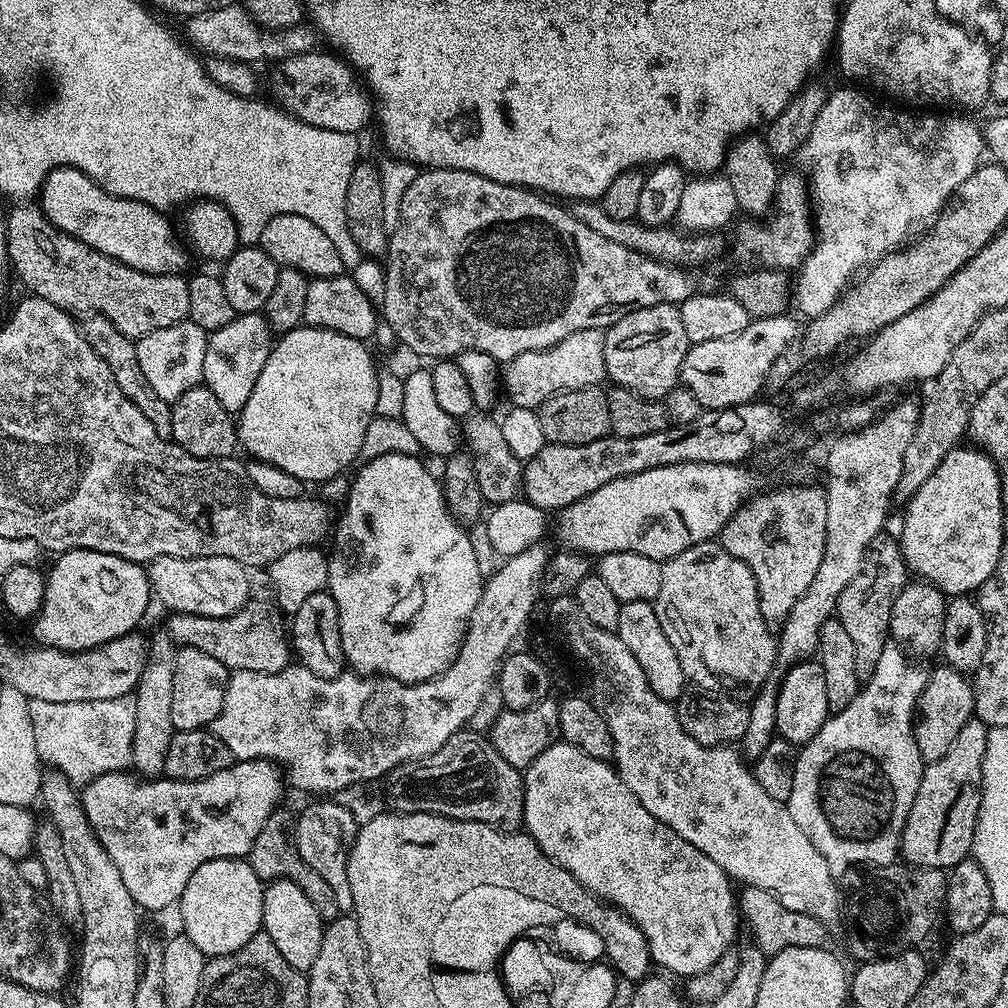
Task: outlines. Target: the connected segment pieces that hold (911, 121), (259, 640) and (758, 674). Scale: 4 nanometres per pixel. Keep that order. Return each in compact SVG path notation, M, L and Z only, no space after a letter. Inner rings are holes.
M856 86L848 87L852 88L840 88L829 95L798 153L798 160L812 168L810 200L814 205L815 232L814 243L794 276L795 283L796 280L800 283L800 289L794 292L794 308L796 304L804 318L821 316L830 310L845 295L857 273L895 253L915 220L928 222L939 216L962 182L976 173L982 163L980 155L986 152L981 129L960 116L911 116L908 112L895 112L884 104L875 104Z
M253 599L234 614L222 618L206 618L198 614L169 615L167 635L177 645L197 648L210 658L218 658L230 670L254 670L274 674L289 667L294 652L287 635L280 636L272 612L262 601Z
M707 540L690 546L690 550L682 550L682 554L671 556L661 563L660 569L662 590L658 590L654 607L658 622L662 622L662 630L666 630L666 638L670 638L670 646L674 646L674 654L678 654L678 662L682 662L685 681L692 683L693 680L697 689L712 694L731 694L736 698L755 696L769 683L768 675L772 667L777 667L778 640L762 618L756 579L750 566L734 558L734 554L724 549L723 544Z

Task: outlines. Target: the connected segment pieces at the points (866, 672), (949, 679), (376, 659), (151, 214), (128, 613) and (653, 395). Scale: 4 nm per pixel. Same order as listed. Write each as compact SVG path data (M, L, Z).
M887 531L880 532L870 542L864 555L862 570L836 603L835 619L846 626L851 640L854 641L854 666L861 678L871 676L874 666L878 666L878 658L882 658L882 650L889 643L890 610L894 610L894 598L909 583L910 573L904 562L899 539L895 535L888 536Z
M941 663L939 667L928 672L928 680L916 700L912 726L914 742L918 742L918 754L925 762L942 758L942 754L950 750L954 737L960 733L962 726L966 726L968 720L973 719L976 711L973 681L965 673L951 668L949 664Z
M386 453L373 460L359 465L360 473L351 477L348 494L343 501L344 517L340 525L335 525L336 541L332 544L332 552L328 556L328 585L326 590L334 598L338 606L338 626L342 634L342 650L344 659L355 671L361 674L389 676L401 680L403 684L417 684L423 680L442 674L456 660L460 653L460 644L468 631L468 619L474 614L474 606L478 606L478 598L482 594L486 577L478 570L478 562L474 559L474 546L470 546L470 538L465 525L458 523L450 514L444 501L444 489L441 481L428 473L426 465L417 455L404 453Z
M55 168L40 188L40 200L38 199L41 212L61 232L76 240L106 254L118 262L122 262L131 269L142 273L152 273L155 276L179 275L183 273L188 264L188 256L181 244L177 242L169 222L159 209L152 208L149 204L140 200L128 200L124 197L114 197L104 188L93 182L84 172L77 168Z
M70 549L69 552L59 553L55 557L56 560L52 564L52 569L47 569L46 579L44 581L44 601L39 612L36 613L32 624L32 636L37 645L46 648L61 648L63 652L85 652L88 648L97 648L106 642L110 642L114 638L122 638L130 632L137 631L140 619L144 616L144 611L148 608L148 600L150 601L150 589L148 587L148 573L141 565L136 564L132 560L127 560L121 556L115 556L109 552L95 552L90 549Z
M659 304L626 314L614 322L604 332L604 353L606 354L606 376L613 385L629 388L632 392L644 396L647 400L663 401L672 388L680 384L682 362L686 358L690 345L686 330L682 326L682 314L674 304Z

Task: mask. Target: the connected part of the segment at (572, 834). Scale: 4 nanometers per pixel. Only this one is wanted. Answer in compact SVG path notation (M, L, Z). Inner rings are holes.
M553 742L546 751L538 754L538 758L534 758L534 762L523 773L523 777L524 818L522 824L526 832L549 859L572 874L586 890L633 920L646 938L653 961L657 965L661 964L665 968L661 968L665 973L673 977L680 976L679 978L693 976L714 966L714 962L718 962L718 958L722 958L722 954L733 947L732 939L736 936L736 920L738 924L738 900L734 892L732 896L733 881L718 866L718 862L714 862L714 858L706 858L706 854L702 854L698 846L690 846L690 842L686 842L686 838L679 836L669 824L658 822L658 818L654 818L654 814L650 814L650 810L646 810L646 806L642 806L640 799L622 782L622 778L609 761L594 758L578 750L573 744Z

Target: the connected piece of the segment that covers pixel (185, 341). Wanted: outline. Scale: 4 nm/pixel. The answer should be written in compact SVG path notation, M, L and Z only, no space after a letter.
M183 320L181 324L166 326L136 340L138 366L142 366L142 378L158 394L158 398L169 402L182 398L186 390L201 387L206 362L206 346L209 333L202 330L193 320Z

